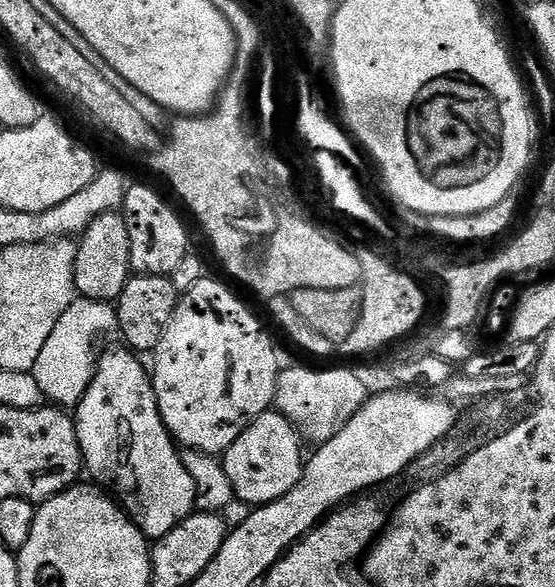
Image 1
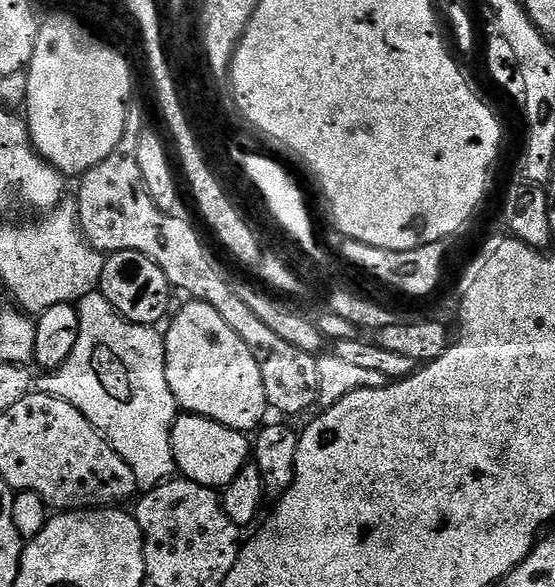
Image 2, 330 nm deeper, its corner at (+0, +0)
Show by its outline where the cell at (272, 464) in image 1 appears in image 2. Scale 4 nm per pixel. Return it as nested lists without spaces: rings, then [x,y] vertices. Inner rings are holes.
[[[177,415],[172,427],[172,449],[176,471],[185,480],[193,480],[207,488],[224,489],[250,463],[253,445],[243,432],[222,426],[205,416]]]

